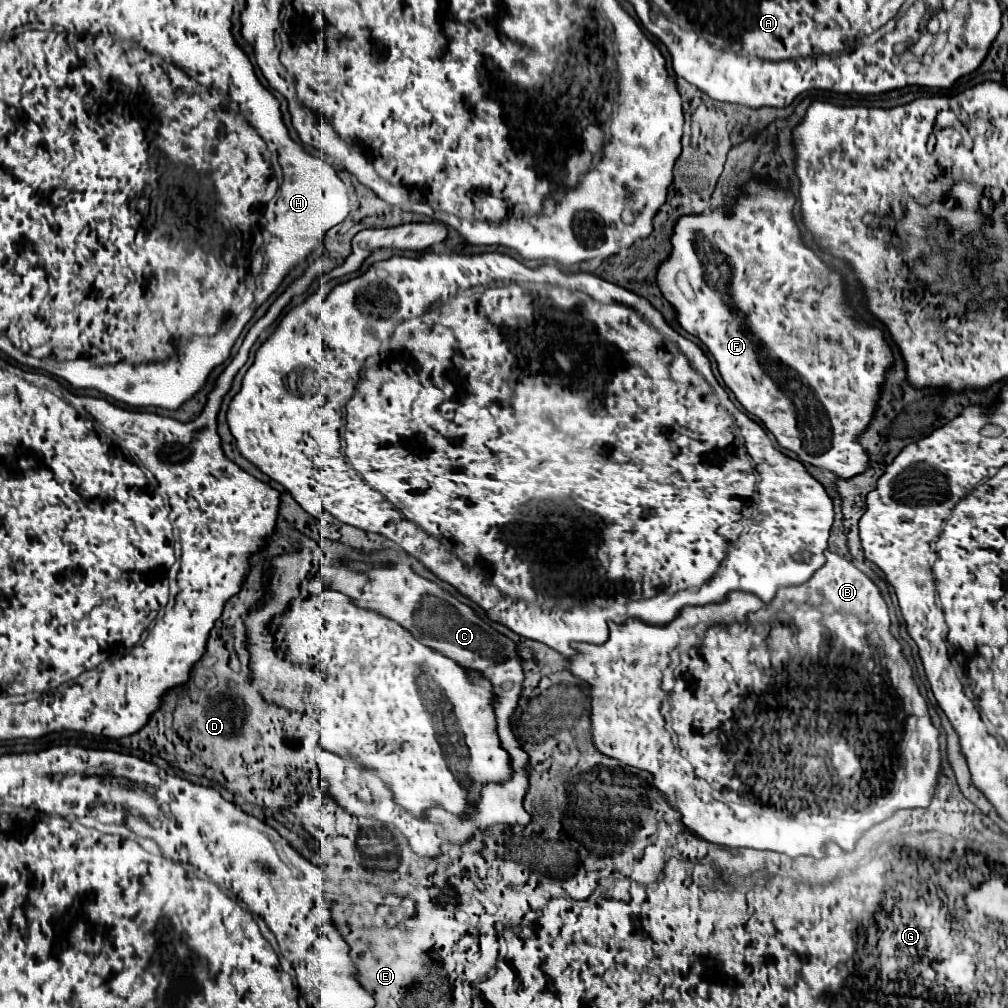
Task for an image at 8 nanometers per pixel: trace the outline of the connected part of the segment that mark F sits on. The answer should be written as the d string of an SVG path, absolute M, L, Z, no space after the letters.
M750 180L744 186L744 198L738 200L738 204L732 208L732 216L726 216L720 208L712 210L710 214L700 214L700 216L684 216L676 226L672 234L672 256L662 262L658 270L658 286L664 294L664 298L676 308L678 312L678 322L680 326L702 340L712 356L716 358L720 366L720 374L726 382L726 386L734 392L736 400L754 416L758 416L764 426L776 436L778 444L786 450L792 450L798 454L802 462L810 462L816 468L828 470L840 478L850 478L854 474L860 474L866 470L868 464L868 454L860 444L854 442L854 438L866 428L866 424L872 418L872 412L876 408L876 398L878 398L878 388L884 380L884 370L890 366L892 352L888 344L882 338L882 332L876 327L866 324L866 322L847 303L845 296L846 283L840 274L830 274L828 268L820 262L820 258L802 244L800 230L792 218L792 206L794 206L794 196L788 192L780 192L780 188L774 188L772 184L762 184L758 180Z

